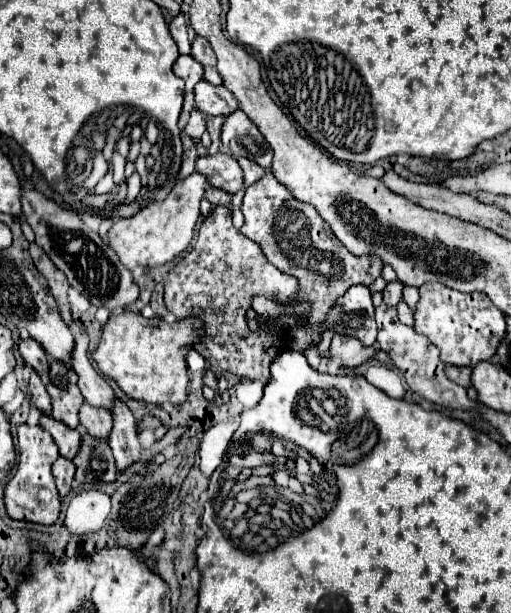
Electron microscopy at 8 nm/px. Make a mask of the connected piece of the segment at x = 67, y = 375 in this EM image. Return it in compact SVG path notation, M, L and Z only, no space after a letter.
M51 361L49 365L49 377L45 379L47 391L53 399L53 411L51 415L57 421L67 423L71 429L79 427L79 405L83 403L83 395L77 387L77 373L67 367L63 361Z

